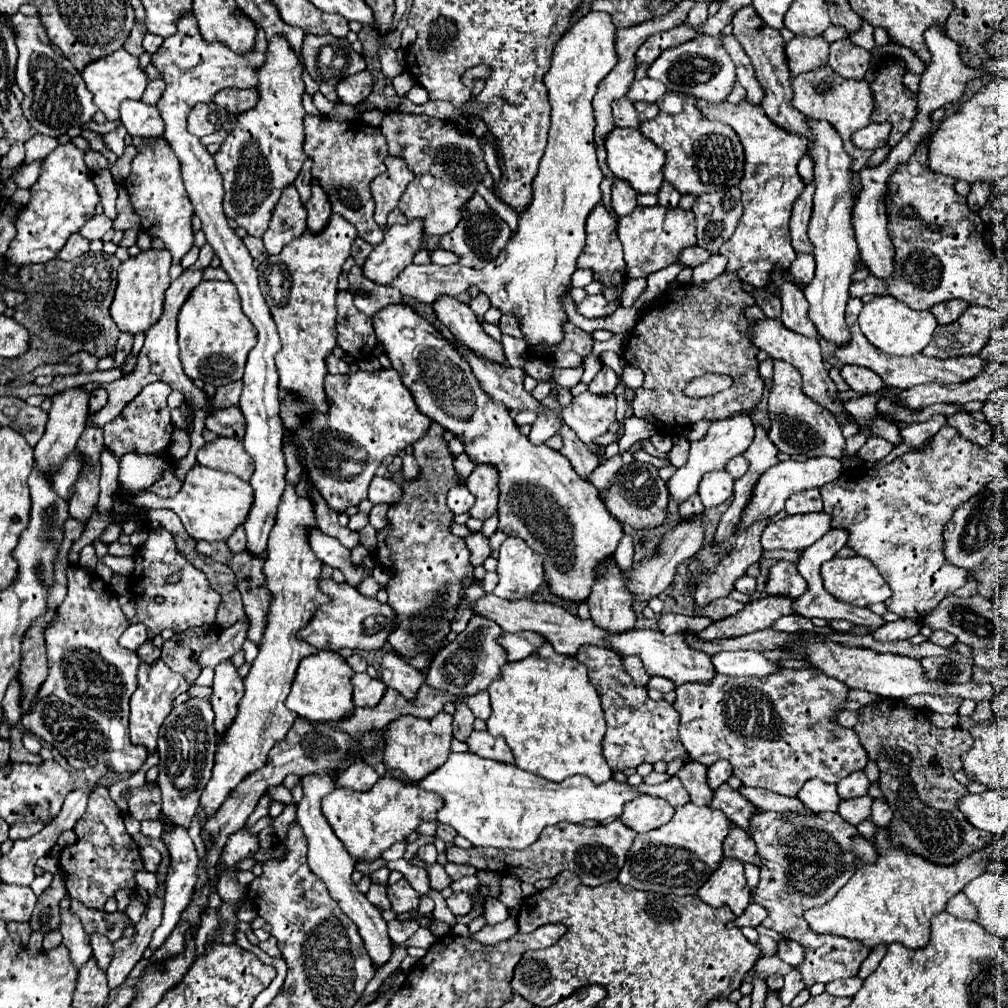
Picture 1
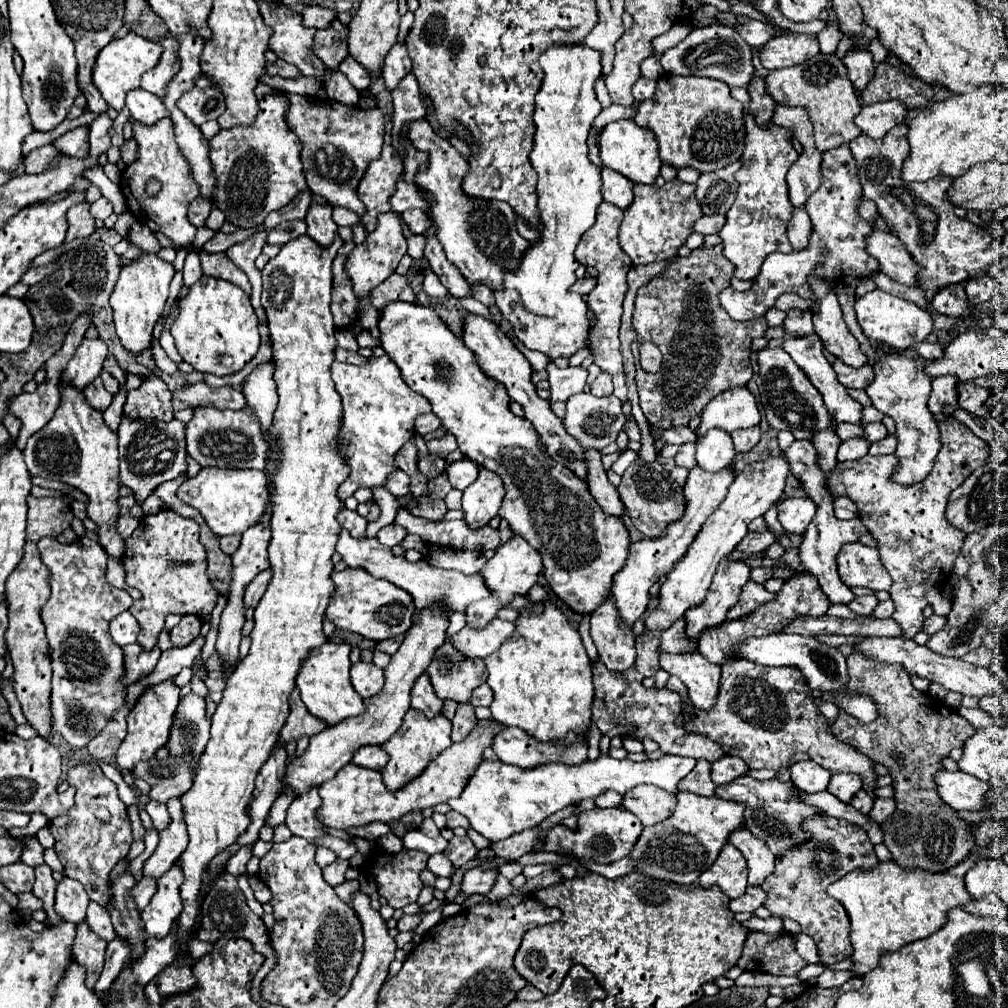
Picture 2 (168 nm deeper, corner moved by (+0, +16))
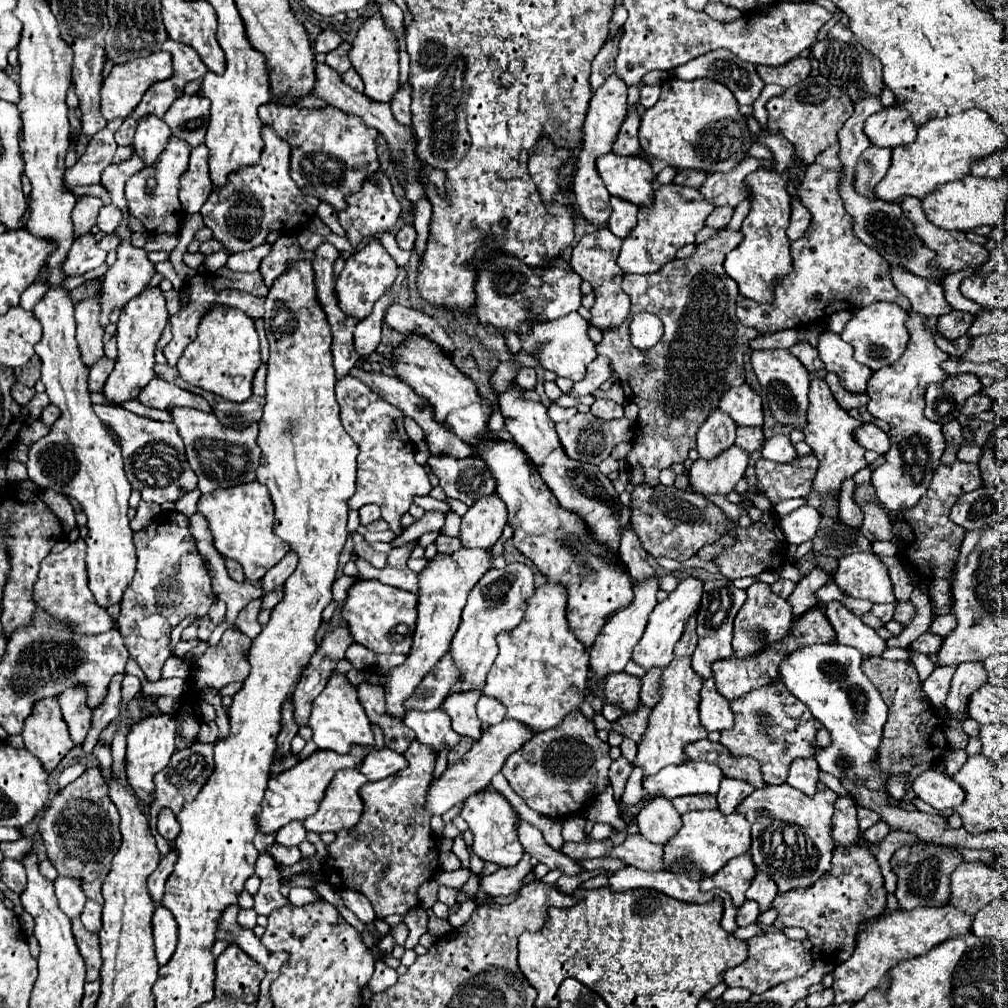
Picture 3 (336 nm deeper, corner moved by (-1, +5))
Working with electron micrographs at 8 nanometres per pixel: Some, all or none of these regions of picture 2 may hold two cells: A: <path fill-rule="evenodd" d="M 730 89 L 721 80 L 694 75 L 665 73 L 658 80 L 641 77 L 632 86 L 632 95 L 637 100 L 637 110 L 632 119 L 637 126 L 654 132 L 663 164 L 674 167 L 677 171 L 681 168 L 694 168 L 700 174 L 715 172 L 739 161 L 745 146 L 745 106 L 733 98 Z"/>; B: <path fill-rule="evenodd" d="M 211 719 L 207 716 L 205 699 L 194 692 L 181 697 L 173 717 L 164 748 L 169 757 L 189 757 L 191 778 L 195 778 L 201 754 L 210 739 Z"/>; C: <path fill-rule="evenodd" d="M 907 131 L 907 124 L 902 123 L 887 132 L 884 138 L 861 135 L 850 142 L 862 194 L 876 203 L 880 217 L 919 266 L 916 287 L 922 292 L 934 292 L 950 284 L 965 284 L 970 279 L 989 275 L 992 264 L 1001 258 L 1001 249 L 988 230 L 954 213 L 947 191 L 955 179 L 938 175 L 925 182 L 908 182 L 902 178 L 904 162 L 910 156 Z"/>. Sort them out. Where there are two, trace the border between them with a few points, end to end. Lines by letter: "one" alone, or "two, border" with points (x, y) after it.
A: two, border (657, 80), (653, 94), (637, 103)
B: one
C: one

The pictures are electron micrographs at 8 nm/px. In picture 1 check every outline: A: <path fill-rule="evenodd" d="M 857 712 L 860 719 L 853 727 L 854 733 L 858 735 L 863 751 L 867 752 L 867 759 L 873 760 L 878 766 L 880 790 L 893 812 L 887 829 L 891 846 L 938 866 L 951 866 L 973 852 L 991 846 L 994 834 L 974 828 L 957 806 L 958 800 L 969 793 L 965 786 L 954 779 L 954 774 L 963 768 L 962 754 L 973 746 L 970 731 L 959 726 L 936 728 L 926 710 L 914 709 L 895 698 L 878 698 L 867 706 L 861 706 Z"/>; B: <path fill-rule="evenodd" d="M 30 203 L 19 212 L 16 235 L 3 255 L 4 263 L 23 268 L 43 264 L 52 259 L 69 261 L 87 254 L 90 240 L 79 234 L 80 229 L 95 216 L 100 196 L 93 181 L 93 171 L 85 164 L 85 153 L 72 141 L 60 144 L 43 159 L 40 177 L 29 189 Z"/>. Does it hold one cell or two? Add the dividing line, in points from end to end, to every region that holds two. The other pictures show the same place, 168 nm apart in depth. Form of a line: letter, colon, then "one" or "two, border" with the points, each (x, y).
A: one
B: two, border (78, 232), (73, 232), (67, 238), (57, 257)

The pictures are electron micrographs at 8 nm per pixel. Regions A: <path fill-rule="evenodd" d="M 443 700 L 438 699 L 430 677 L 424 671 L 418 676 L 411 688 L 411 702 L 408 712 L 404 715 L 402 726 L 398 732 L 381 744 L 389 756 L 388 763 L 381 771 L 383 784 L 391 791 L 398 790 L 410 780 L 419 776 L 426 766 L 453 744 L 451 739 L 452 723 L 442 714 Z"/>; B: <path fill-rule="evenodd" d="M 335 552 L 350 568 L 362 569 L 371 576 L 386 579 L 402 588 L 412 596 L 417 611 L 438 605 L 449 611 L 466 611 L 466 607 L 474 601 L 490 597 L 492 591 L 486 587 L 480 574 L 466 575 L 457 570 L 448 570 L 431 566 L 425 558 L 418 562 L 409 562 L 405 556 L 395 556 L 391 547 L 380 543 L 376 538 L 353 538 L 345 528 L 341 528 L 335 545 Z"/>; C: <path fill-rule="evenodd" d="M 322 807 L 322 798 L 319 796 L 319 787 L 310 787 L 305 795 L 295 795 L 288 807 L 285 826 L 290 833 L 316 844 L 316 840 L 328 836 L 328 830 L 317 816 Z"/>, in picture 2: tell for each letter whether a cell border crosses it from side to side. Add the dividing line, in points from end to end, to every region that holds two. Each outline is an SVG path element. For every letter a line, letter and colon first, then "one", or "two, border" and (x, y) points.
A: two, border (410, 707), (421, 711), (428, 718), (441, 711)
B: one
C: one

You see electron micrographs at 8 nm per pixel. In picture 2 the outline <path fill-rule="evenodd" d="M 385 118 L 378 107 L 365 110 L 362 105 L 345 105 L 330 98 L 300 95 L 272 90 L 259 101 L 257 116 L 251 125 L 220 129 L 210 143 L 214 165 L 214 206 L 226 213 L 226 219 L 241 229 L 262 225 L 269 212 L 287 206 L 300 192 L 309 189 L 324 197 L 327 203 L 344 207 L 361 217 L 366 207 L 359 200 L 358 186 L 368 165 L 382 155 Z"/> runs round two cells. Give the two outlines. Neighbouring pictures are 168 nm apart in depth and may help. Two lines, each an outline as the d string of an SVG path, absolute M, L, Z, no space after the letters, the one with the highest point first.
M272 90L259 101L257 116L251 125L220 129L210 143L214 165L214 206L226 213L226 219L241 229L262 225L269 212L287 206L300 192L307 190L300 154L302 143L287 127L287 93Z
M287 93L288 107L286 114L287 127L291 128L294 135L302 143L300 154L303 164L307 189L313 194L324 197L327 203L344 207L361 217L366 213L366 207L359 200L358 186L364 177L368 165L382 155L385 132L385 118L378 107L365 110L362 105L345 105L330 98L316 97L314 95L300 95Z

